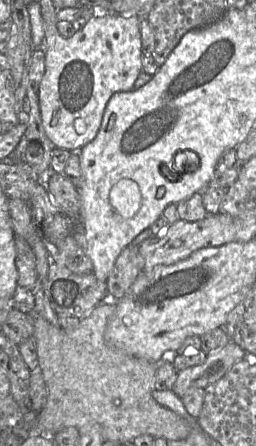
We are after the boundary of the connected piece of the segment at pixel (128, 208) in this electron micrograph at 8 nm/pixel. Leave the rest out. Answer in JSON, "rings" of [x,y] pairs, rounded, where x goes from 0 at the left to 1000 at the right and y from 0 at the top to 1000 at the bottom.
{"rings":[[[473,401],[430,426],[430,457],[484,491],[508,491],[535,480],[551,448],[543,415],[516,401]]]}

